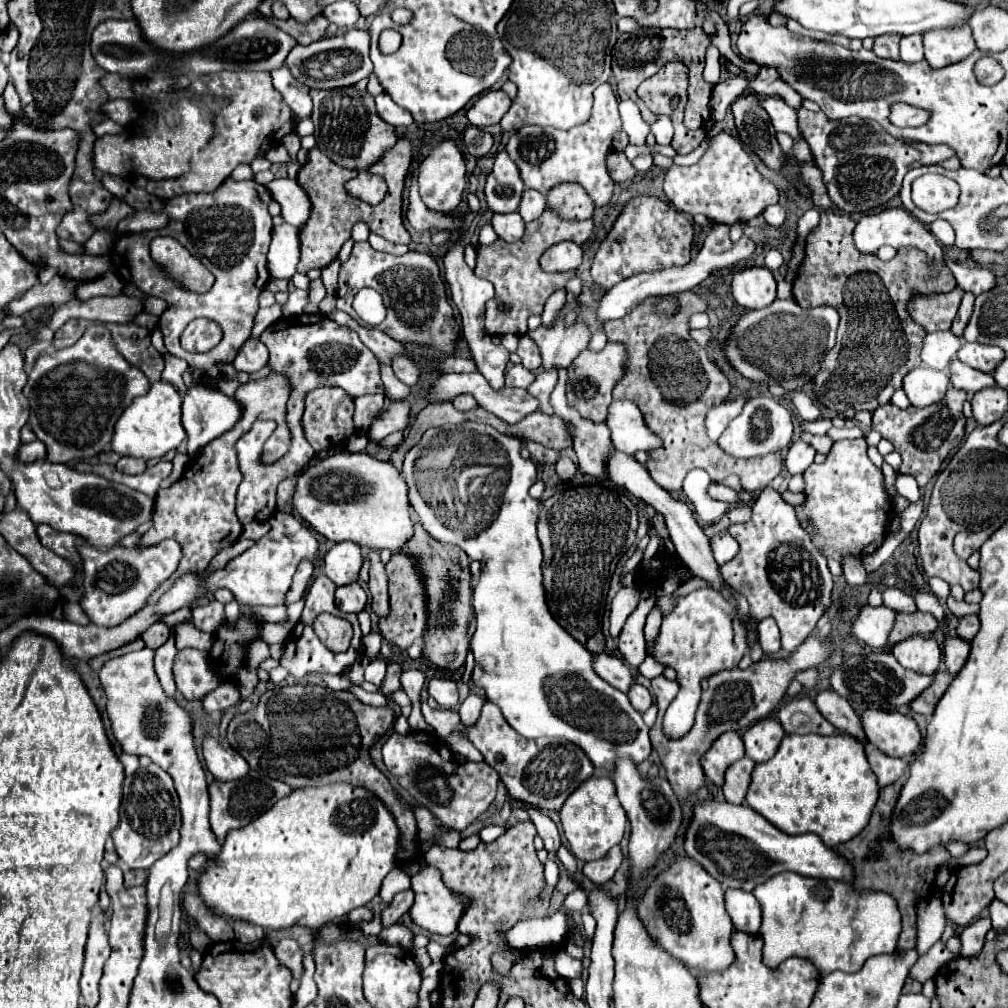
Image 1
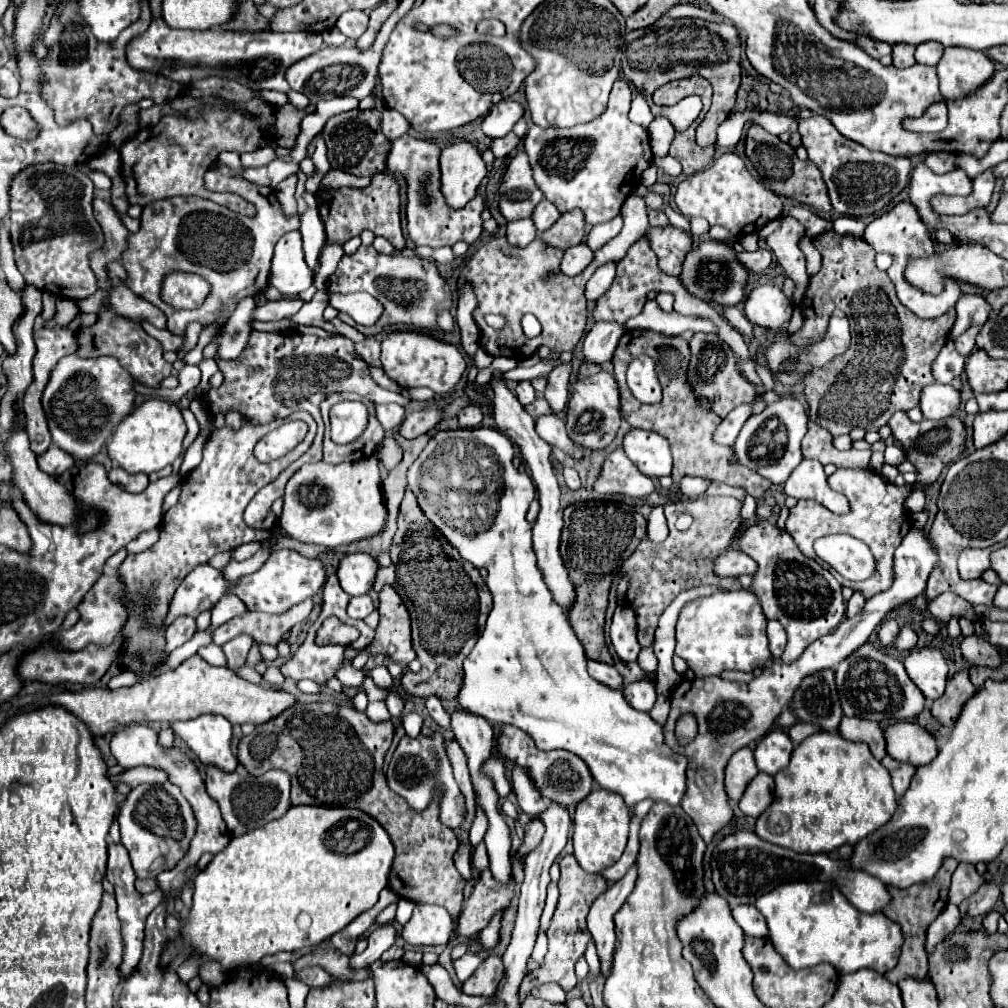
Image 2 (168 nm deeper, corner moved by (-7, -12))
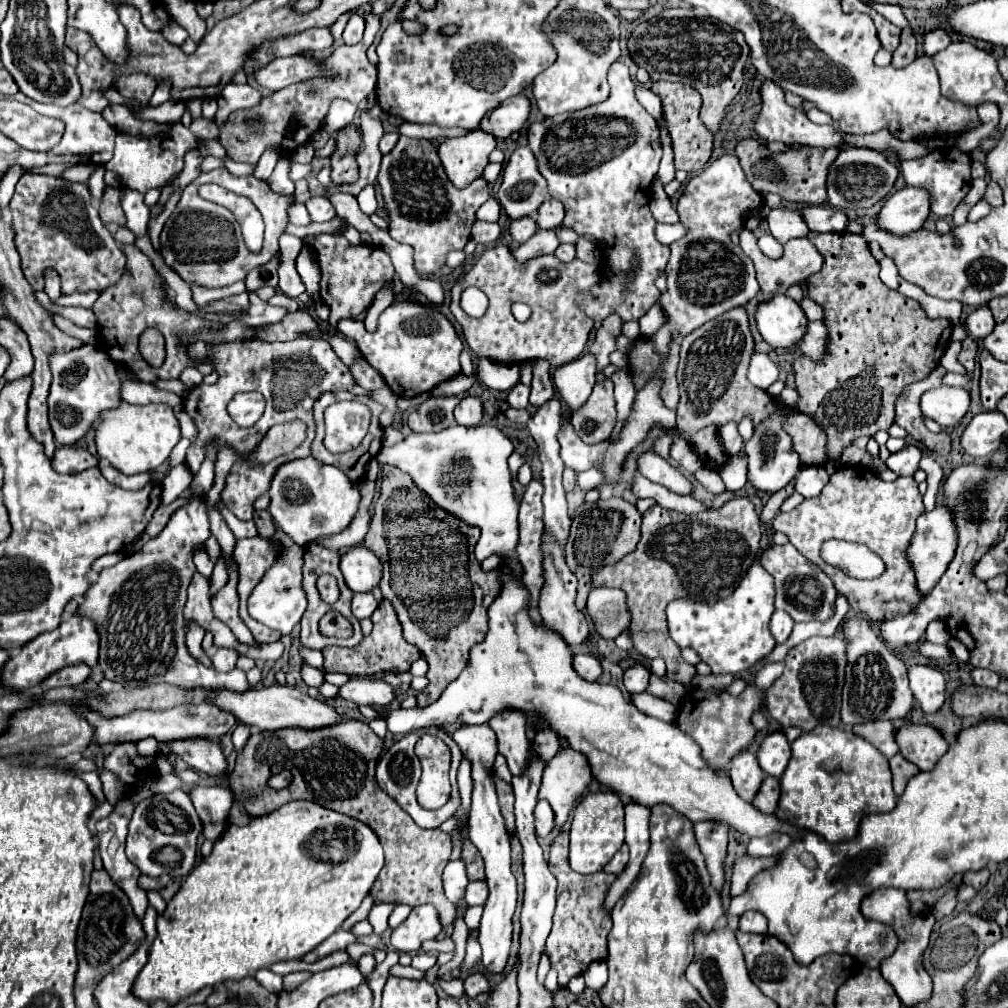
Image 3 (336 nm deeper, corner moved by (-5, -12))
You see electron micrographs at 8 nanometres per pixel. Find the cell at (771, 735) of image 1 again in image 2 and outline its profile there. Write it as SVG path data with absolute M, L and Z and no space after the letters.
M771 730L755 746L757 768L765 774L777 774L789 764L793 744L783 730Z

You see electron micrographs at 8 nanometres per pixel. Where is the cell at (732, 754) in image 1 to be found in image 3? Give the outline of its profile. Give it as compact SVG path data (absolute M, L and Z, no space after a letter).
M739 752L733 760L731 760L731 766L729 766L729 776L731 776L731 782L733 782L733 788L735 792L751 802L765 778L765 772L759 770L759 764L757 764L757 758L751 754L751 752Z

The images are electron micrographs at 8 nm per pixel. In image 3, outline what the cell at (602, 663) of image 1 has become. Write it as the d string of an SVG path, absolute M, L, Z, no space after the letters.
M577 652L575 658L573 658L573 664L575 664L575 670L577 670L585 680L599 680L601 674L603 674L601 662L599 662L597 658L593 658L591 654Z

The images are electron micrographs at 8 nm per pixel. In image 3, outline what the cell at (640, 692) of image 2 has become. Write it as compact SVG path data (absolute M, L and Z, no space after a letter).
M637 664L625 670L625 688L629 694L641 694L649 686L649 670L643 664Z

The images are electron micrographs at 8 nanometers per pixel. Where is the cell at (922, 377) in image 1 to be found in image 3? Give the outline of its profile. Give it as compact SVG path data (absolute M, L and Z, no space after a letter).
M939 386L927 390L921 396L921 412L925 418L935 420L943 428L951 428L961 422L969 408L969 392L965 388Z

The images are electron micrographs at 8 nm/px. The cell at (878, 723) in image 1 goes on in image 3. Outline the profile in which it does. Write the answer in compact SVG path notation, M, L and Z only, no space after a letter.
M903 724L895 732L895 742L903 758L919 770L931 770L947 752L947 742L941 732L927 724Z

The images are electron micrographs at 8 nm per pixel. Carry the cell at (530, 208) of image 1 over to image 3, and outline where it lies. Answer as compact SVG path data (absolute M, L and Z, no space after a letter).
M547 198L543 202L543 206L539 206L537 214L535 214L535 222L539 226L539 230L547 230L547 228L557 228L561 226L561 220L565 216L563 204L555 198Z

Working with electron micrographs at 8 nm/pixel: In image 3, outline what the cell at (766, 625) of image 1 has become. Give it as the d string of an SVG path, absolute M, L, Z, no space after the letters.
M775 610L773 616L771 616L771 622L769 622L769 630L773 634L773 638L777 640L777 644L783 644L791 630L793 630L793 620L789 618L789 614L783 614L783 610Z

